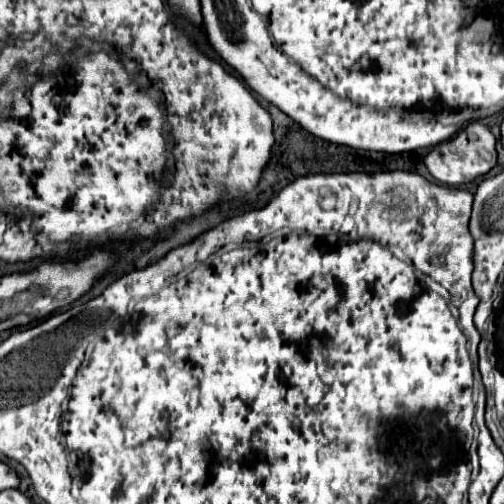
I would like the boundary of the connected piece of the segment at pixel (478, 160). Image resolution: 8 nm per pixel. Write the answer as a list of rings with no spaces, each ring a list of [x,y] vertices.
[[[474,121],[466,129],[462,129],[458,135],[454,135],[452,139],[436,145],[424,157],[424,165],[430,171],[430,175],[442,185],[448,185],[448,187],[466,185],[474,179],[486,175],[496,165],[496,139],[482,123]]]

